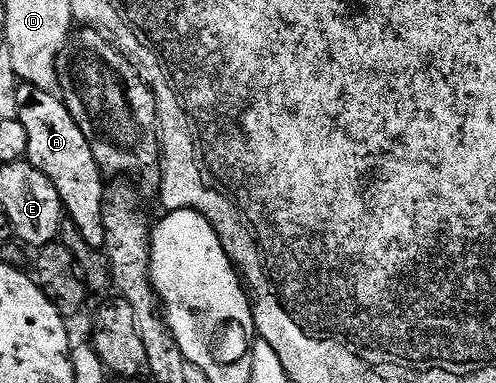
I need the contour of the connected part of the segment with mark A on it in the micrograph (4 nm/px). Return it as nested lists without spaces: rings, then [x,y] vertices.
[[[20,81],[16,84],[16,97],[16,118],[26,129],[27,162],[37,167],[54,185],[63,214],[78,225],[82,241],[91,247],[103,248],[102,205],[106,183],[103,183],[100,166],[90,153],[86,137],[82,137],[82,129],[74,125],[74,117],[70,117],[63,99],[53,91]]]

